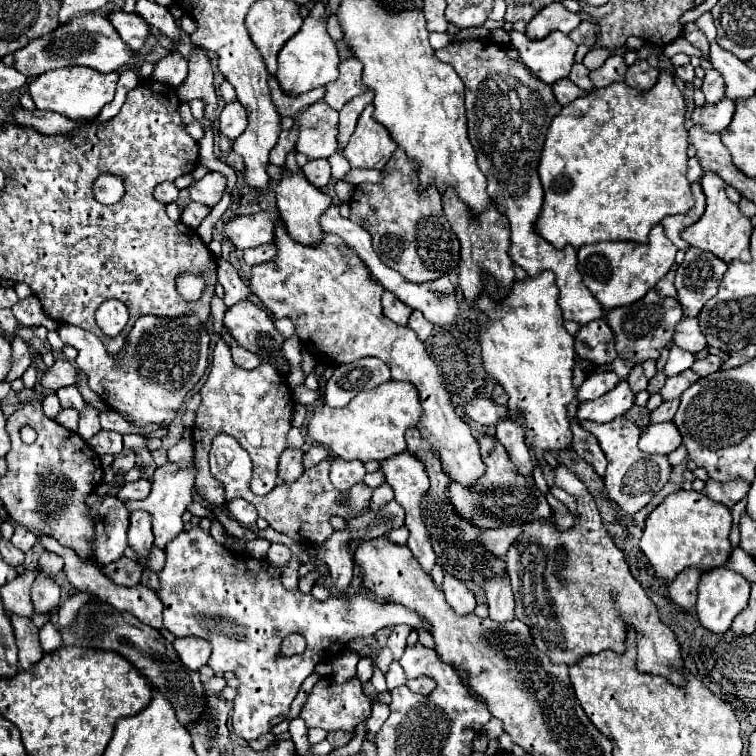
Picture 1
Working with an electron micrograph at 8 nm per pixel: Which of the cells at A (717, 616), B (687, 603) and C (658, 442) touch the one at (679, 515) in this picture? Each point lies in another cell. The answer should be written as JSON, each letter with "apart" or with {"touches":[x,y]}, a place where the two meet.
{"A":{"touches":[714,568]},"B":{"touches":[685,569]},"C":"apart"}

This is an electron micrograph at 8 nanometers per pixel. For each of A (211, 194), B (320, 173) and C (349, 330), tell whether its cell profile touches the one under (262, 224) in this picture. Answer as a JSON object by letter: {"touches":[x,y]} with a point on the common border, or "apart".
{"A":"apart","B":"apart","C":{"touches":[274,230]}}

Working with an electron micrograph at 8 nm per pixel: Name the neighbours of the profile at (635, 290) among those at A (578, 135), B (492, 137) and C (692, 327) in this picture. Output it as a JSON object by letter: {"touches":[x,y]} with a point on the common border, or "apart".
{"A":{"touches":[622,240]},"B":{"touches":[584,282]},"C":"apart"}

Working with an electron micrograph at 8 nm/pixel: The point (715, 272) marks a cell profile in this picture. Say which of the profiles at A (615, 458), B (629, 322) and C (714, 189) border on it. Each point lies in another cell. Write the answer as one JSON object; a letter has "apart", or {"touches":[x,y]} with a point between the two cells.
{"A":"apart","B":{"touches":[680,305]},"C":{"touches":[710,253]}}

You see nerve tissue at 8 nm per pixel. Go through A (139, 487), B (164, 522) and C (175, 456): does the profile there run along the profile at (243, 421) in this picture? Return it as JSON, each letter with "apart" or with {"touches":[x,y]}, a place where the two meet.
{"A":"apart","B":{"touches":[194,475]},"C":{"touches":[194,450]}}

